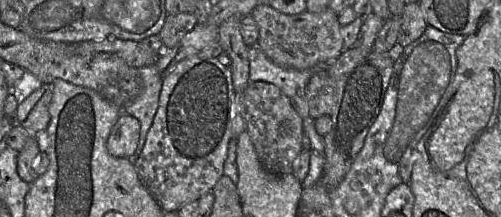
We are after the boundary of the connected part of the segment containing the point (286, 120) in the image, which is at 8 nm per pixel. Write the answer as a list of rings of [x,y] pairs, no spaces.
[[[250,82],[243,91],[246,131],[262,167],[273,175],[293,173],[293,163],[302,150],[303,119],[275,85]]]

